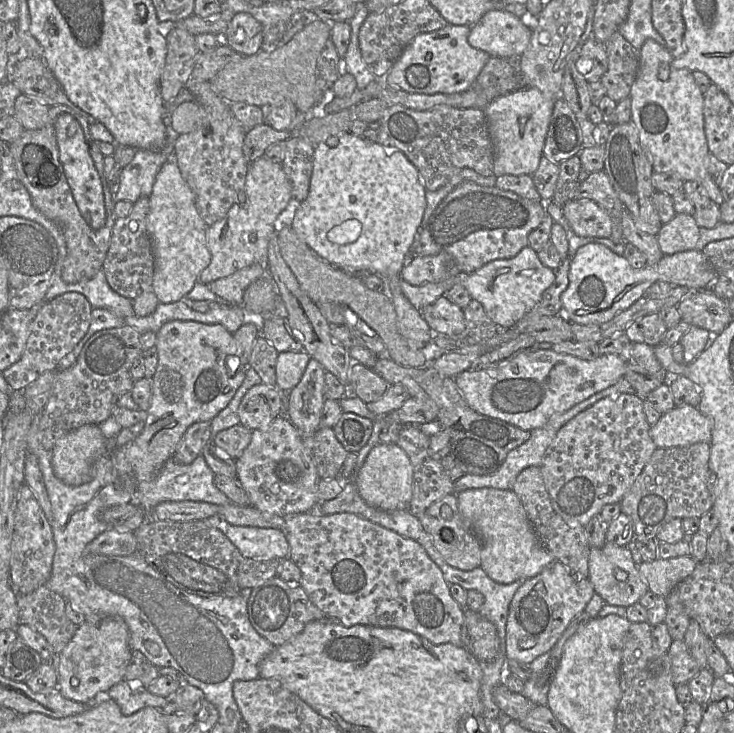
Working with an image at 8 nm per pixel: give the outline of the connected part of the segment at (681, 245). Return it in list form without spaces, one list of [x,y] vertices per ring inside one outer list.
[[[675,214],[670,222],[663,224],[657,241],[664,255],[693,250],[699,240],[699,227],[692,215]]]

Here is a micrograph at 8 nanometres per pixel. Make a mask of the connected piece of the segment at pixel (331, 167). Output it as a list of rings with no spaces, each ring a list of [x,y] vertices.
[[[352,132],[338,135],[339,144],[330,147],[321,142],[314,148],[313,171],[309,194],[299,202],[292,197],[281,223],[288,223],[309,248],[321,259],[347,273],[373,272],[386,283],[393,302],[400,334],[413,349],[427,349],[433,341],[433,331],[422,316],[404,296],[400,288],[401,271],[411,258],[413,245],[421,228],[426,209],[426,189],[421,175],[407,156],[396,147],[368,141]]]

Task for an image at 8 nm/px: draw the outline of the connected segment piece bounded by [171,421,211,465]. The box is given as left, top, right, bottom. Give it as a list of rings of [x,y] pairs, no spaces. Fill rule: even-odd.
[[[196,422],[182,436],[175,453],[171,457],[175,462],[188,465],[201,455],[204,446],[209,442],[211,422]]]

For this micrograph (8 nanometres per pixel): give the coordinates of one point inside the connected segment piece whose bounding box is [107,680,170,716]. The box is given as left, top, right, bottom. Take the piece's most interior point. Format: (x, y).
(131, 697)

